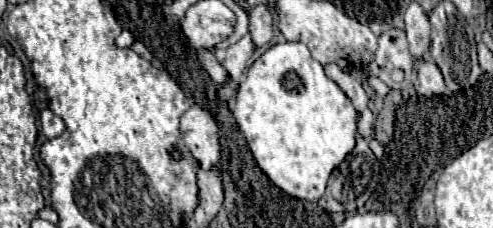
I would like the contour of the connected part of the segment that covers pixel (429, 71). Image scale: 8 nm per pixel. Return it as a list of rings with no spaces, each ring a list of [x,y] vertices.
[[[425,60],[419,66],[417,80],[415,80],[415,90],[419,96],[441,96],[445,94],[445,84],[439,68],[435,66],[433,60]]]

